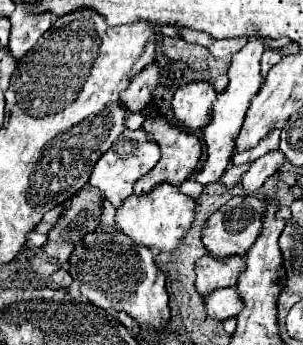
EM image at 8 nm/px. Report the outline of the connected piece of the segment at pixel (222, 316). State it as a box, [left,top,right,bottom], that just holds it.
[205,289,243,321]

